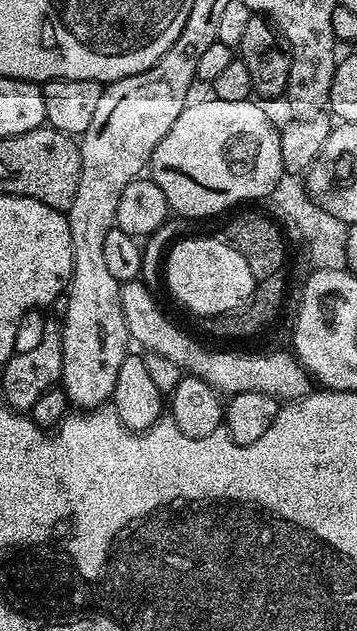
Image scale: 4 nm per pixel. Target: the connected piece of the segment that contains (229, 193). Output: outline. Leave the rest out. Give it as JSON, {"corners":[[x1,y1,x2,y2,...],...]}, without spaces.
{"corners":[[207,97,186,104,164,141,156,145,148,168,149,178,164,189,175,216,202,219,249,199,267,198,284,174,280,157,282,132,261,106,265,107,253,98,220,101]]}

